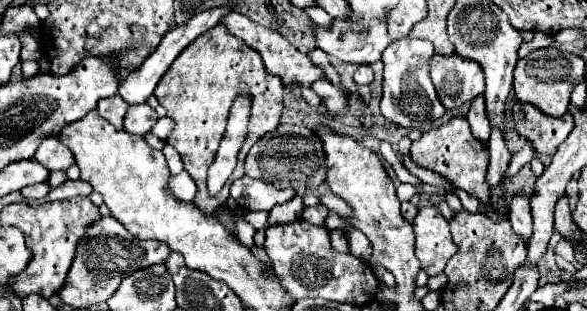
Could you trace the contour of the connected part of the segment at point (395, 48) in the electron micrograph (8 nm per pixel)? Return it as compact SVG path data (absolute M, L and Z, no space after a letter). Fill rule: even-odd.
M405 35L397 41L393 41L383 51L383 97L381 97L381 113L389 121L407 127L407 129L421 129L427 123L437 121L445 107L441 107L441 101L437 99L435 87L429 77L429 61L435 55L433 43L425 39L413 39L411 35Z

